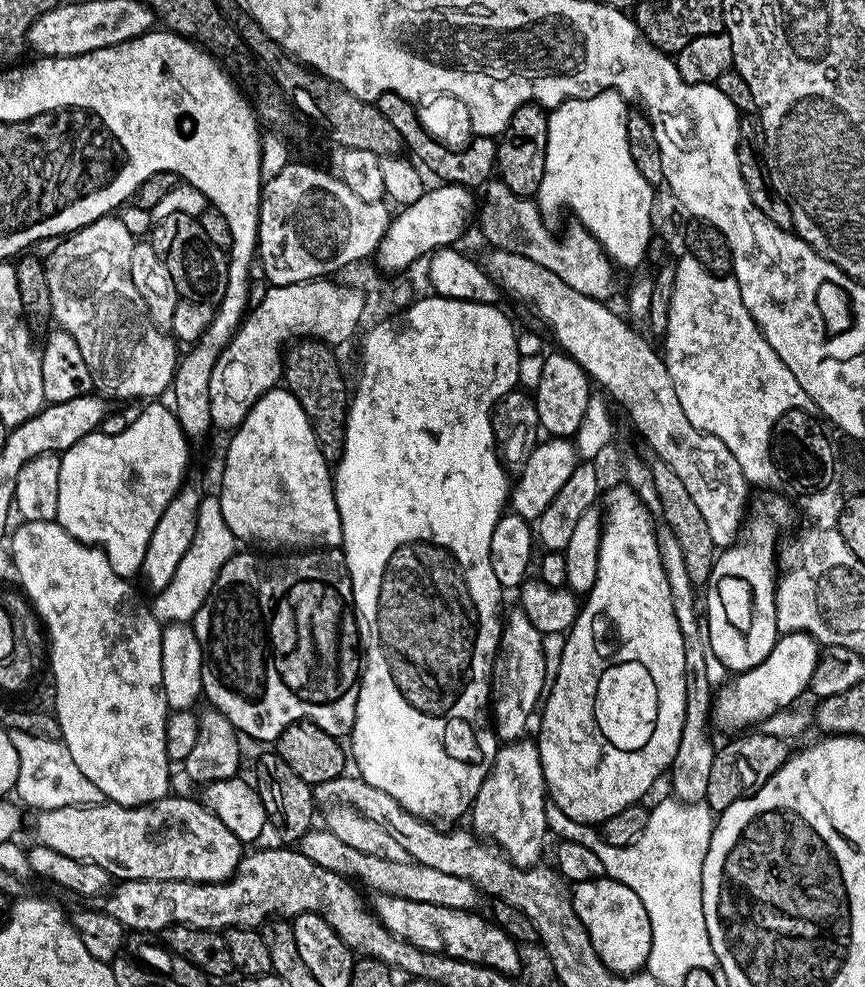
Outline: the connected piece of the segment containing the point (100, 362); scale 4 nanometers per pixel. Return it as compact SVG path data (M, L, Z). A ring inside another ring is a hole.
M109 214L85 228L78 229L61 239L60 244L44 260L46 286L50 286L52 320L78 342L82 359L90 370L93 389L105 398L140 400L143 396L160 398L172 387L172 376L178 363L178 344L171 335L156 327L142 302L142 294L130 278L130 252L137 241L132 232L119 220L119 215Z

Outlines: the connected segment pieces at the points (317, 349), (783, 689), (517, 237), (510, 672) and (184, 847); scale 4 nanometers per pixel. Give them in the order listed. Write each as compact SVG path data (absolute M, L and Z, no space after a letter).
M304 338L301 344L287 349L286 359L283 361L283 383L289 392L298 398L302 410L306 410L306 418L314 430L314 438L322 450L322 454L329 462L340 458L344 449L344 421L348 411L350 388L344 385L344 372L336 361L331 347L321 343L316 338Z
M808 630L783 633L765 660L758 662L758 666L739 673L731 683L715 693L711 727L717 733L740 734L759 725L780 709L790 708L800 695L809 691L821 655L821 645L816 645L815 638Z
M499 178L493 179L483 192L484 200L482 196L482 203L478 208L478 224L480 220L480 228L493 249L504 249L524 255L544 266L546 270L558 274L562 282L581 291L582 294L600 301L609 299L614 265L604 253L604 248L587 232L583 224L573 223L573 228L566 229L564 237L559 240L548 233L548 228L544 225L545 217L535 199L516 196L514 190L510 190L510 186L506 186Z
M519 610L505 615L500 630L500 644L492 660L490 685L490 723L500 742L519 740L525 735L528 723L533 723L536 703L547 681L546 662L543 656L543 635Z
M169 794L143 808L127 808L111 802L57 804L60 804L57 808L37 814L32 824L35 843L58 850L66 858L94 862L94 866L102 866L117 881L189 880L217 884L219 880L232 879L240 866L240 840L199 799L187 800Z

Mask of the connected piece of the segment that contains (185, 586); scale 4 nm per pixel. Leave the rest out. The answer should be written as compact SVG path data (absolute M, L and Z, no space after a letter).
M205 495L204 500L200 503L196 519L196 537L190 542L190 550L186 550L186 558L178 562L178 574L174 574L167 590L159 593L158 600L164 604L170 603L171 600L176 604L188 600L187 615L196 616L202 602L206 602L208 591L214 586L216 576L222 570L222 566L229 558L235 556L237 551L236 535L230 530L230 526L226 526L226 518L222 518L219 495Z

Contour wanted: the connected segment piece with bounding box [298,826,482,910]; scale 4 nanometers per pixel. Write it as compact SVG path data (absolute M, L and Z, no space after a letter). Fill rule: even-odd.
M316 826L304 833L298 841L298 850L310 858L310 862L318 862L326 870L336 872L345 878L353 881L361 880L368 888L373 888L373 893L384 896L397 896L414 902L430 902L434 906L446 906L458 910L472 910L476 903L482 900L482 893L476 885L471 884L466 878L460 878L458 874L442 874L442 870L430 870L430 866L422 866L415 862L386 862L386 858L374 858L374 854L362 854L362 850L354 850L354 846L346 846L342 838L338 838L327 827Z

